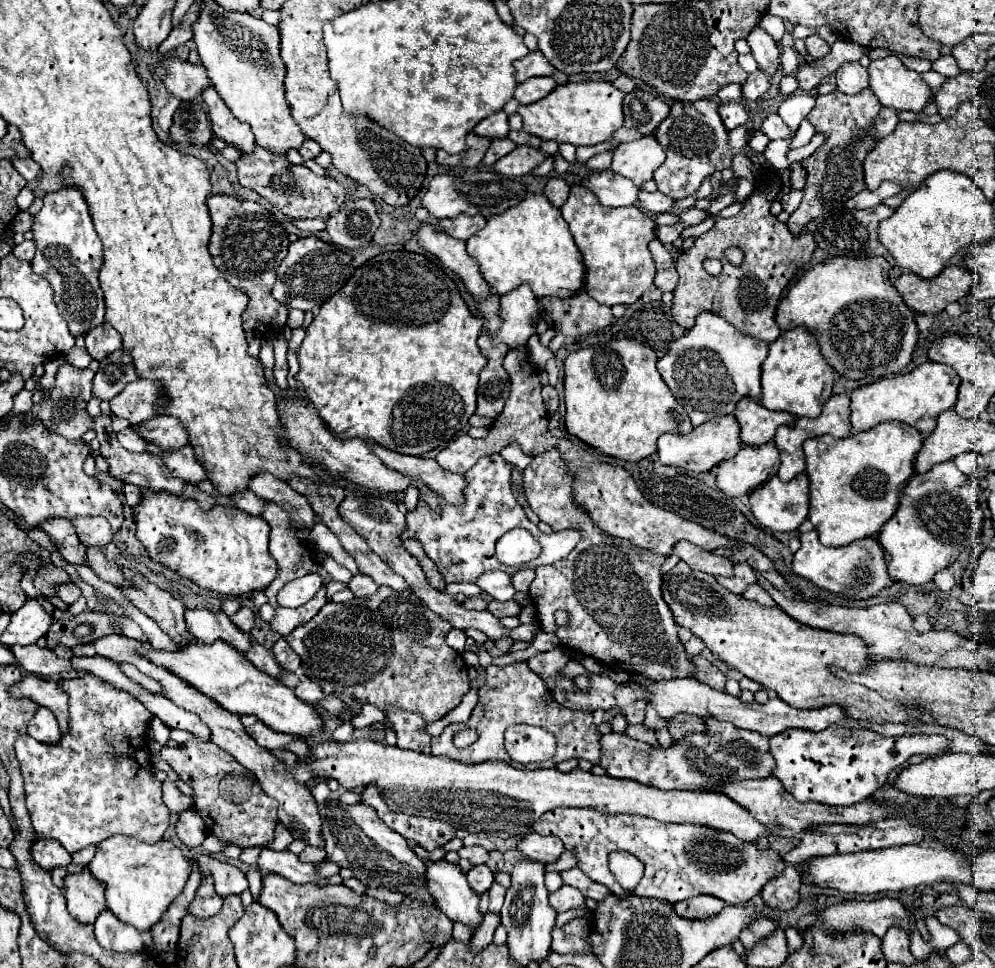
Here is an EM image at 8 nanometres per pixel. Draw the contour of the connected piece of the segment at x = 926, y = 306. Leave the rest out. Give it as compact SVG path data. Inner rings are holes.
M948 265L934 279L922 279L912 273L902 273L894 285L912 311L938 315L948 303L968 295L972 283L976 283L976 275L972 275L972 271Z

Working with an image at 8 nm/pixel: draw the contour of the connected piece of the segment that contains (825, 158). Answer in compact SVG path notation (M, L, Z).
M864 89L856 95L844 95L840 91L832 91L828 95L818 95L814 109L808 113L808 121L816 127L818 133L826 137L826 141L802 163L808 171L806 187L804 187L804 199L800 207L790 215L788 229L792 233L800 233L808 221L842 207L852 195L860 193L864 185L864 159L874 149L876 137L870 137L870 131L874 129L874 121L880 113L880 101L872 91Z

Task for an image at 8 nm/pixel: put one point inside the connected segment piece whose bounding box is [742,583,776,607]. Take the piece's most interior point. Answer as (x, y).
(755, 593)

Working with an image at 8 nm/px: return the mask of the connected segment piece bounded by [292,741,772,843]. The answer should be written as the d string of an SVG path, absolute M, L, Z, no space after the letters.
M350 741L314 747L312 761L298 761L292 769L302 783L312 775L320 775L324 779L334 777L346 789L374 783L386 805L396 813L434 817L458 829L468 829L472 833L496 833L502 839L510 835L526 835L546 811L558 807L596 807L600 813L636 813L666 823L704 825L728 831L746 843L756 843L762 835L770 835L772 831L724 793L662 791L632 779L616 779L610 775L600 777L590 771L582 771L580 767L570 773L562 773L556 767L522 771L500 761L464 765L452 759L420 755L416 751L376 741Z

